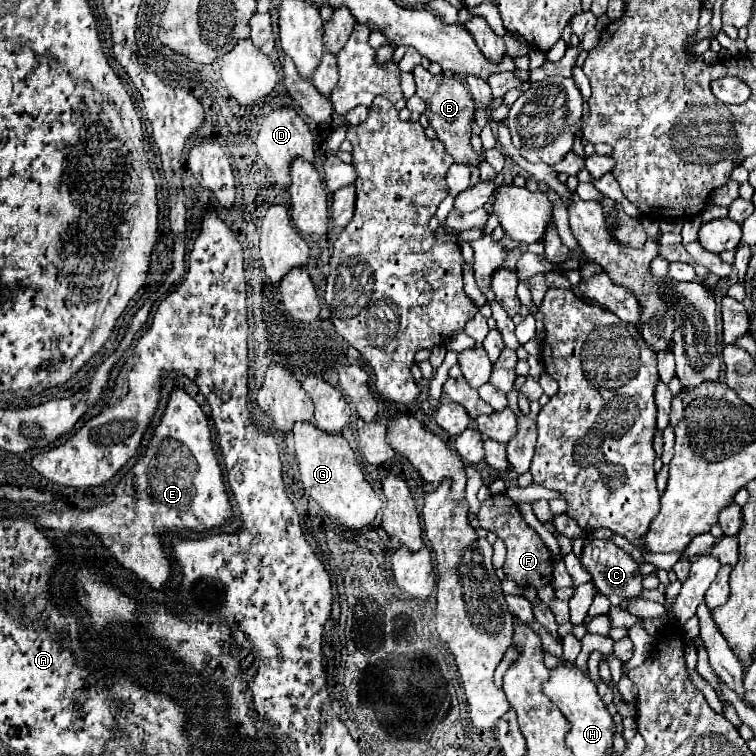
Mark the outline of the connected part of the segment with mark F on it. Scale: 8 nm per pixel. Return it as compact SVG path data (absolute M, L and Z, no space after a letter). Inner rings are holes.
M507 494L489 496L485 502L481 502L481 510L479 510L477 520L479 520L481 528L495 532L505 542L507 558L505 558L505 564L503 564L503 572L509 580L517 582L521 588L531 586L535 590L551 584L551 580L553 580L551 552L547 550L547 546L543 544L539 534L523 520L517 504Z

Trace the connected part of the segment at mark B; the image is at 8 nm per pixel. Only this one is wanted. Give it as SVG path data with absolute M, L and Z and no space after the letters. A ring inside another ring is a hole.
M417 66L413 70L415 84L417 84L417 96L421 96L427 102L427 118L429 124L437 130L437 138L445 144L445 150L455 158L455 162L461 164L479 164L477 154L473 152L469 138L471 138L471 118L475 112L475 102L465 88L465 84L451 76L451 74L431 74L423 66Z

